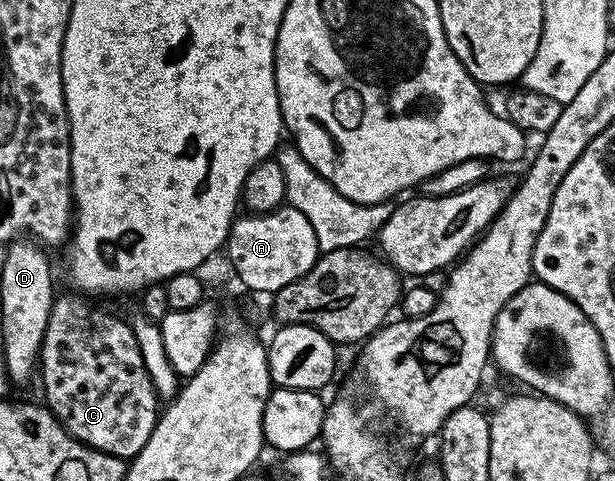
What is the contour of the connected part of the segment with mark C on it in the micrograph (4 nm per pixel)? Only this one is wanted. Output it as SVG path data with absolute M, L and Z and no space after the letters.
M60 294L53 300L44 345L40 348L38 376L44 379L43 403L78 442L116 456L119 460L131 461L138 450L146 446L150 434L154 434L156 419L162 411L162 401L150 382L150 374L146 374L146 362L142 362L131 323L127 319L119 320L114 313L104 308L95 308L88 301L91 299L83 295L71 295Z

